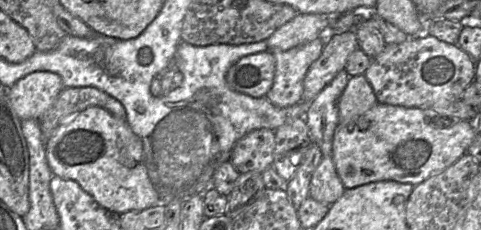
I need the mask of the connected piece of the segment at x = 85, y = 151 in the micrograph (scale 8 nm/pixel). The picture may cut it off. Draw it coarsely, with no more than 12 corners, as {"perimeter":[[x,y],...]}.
{"perimeter":[[89,107],[46,141],[53,176],[113,214],[160,204],[141,139]]}

